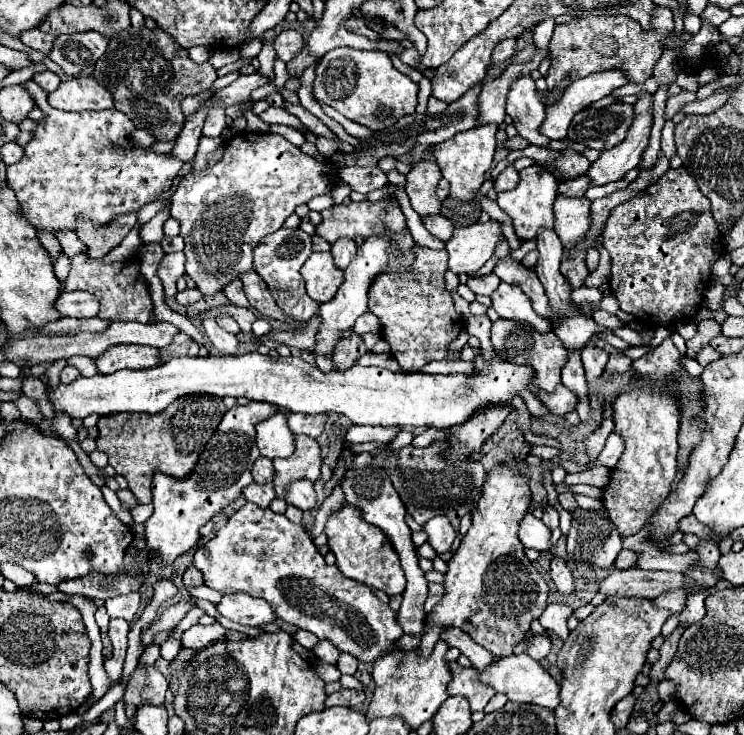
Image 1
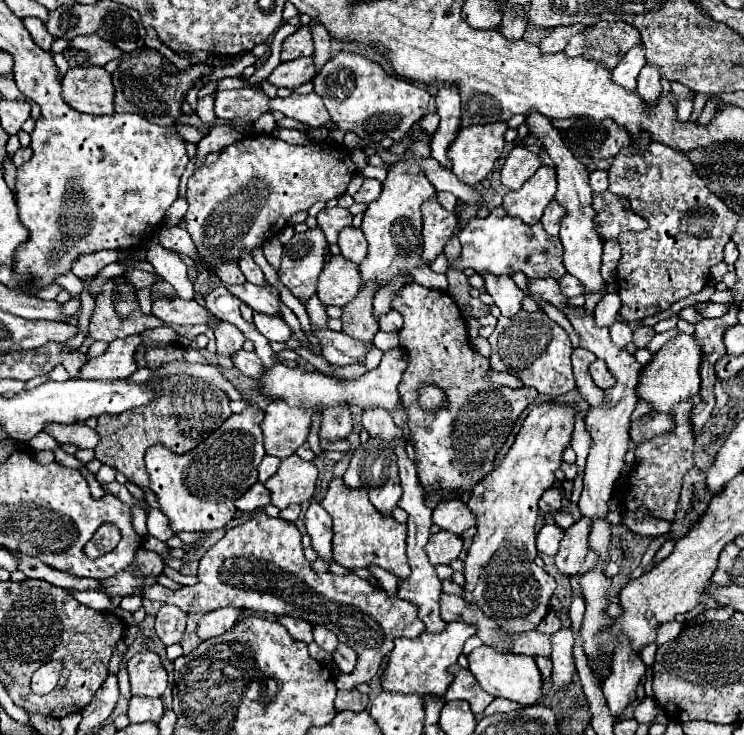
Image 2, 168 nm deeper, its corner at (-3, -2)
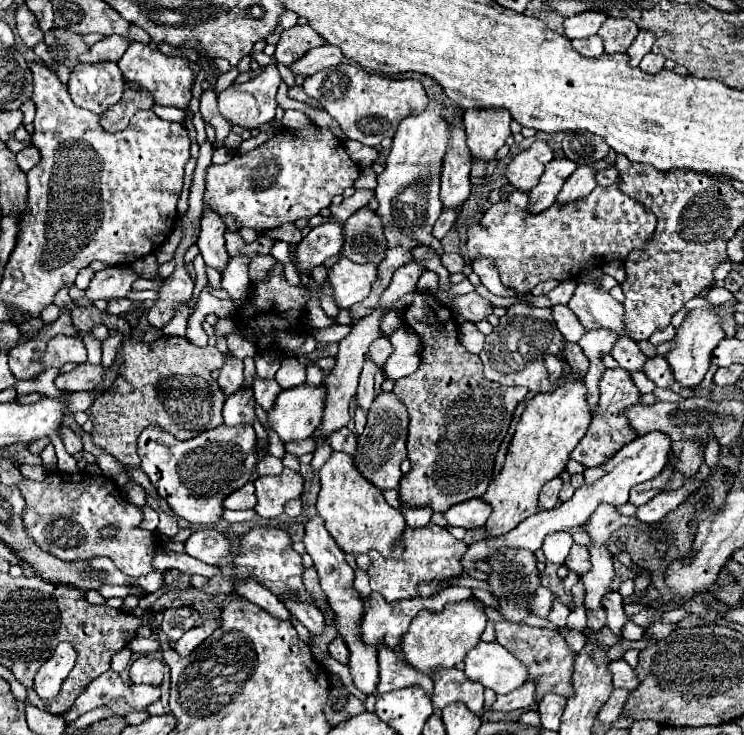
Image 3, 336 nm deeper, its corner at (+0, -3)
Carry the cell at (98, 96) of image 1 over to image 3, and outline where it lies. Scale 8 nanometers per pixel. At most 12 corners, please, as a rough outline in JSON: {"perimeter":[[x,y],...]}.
{"perimeter":[[114,62],[78,64],[68,92],[102,114],[122,98]]}

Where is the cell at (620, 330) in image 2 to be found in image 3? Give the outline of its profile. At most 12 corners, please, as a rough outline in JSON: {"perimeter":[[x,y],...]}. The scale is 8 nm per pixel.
{"perimeter":[[630,338],[618,340],[612,358],[628,372],[640,372],[646,356]]}

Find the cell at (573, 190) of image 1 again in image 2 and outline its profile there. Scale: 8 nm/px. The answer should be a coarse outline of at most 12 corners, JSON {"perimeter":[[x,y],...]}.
{"perimeter":[[607,171],[589,175],[593,193],[607,189]]}

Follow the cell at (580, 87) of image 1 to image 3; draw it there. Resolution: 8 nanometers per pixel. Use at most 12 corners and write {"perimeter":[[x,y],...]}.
{"perimeter":[[640,30],[628,48],[630,62],[638,66],[652,50],[656,34]]}

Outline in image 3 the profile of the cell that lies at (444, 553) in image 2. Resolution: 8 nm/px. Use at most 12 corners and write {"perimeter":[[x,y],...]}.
{"perimeter":[[436,524],[404,528],[400,556],[370,556],[388,602],[460,572],[466,544]]}

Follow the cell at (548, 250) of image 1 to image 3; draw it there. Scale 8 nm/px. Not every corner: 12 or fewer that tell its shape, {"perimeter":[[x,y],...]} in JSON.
{"perimeter":[[592,166],[578,170],[564,184],[558,204],[588,196],[596,188]]}

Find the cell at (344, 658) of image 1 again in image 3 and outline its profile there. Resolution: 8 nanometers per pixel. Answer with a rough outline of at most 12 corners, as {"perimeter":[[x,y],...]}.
{"perimeter":[[338,636],[328,644],[328,652],[340,664],[348,662],[348,648]]}

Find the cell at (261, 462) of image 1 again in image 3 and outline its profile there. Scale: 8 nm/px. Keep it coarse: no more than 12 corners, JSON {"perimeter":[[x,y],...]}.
{"perimeter":[[270,456],[260,458],[258,474],[280,474],[282,460]]}

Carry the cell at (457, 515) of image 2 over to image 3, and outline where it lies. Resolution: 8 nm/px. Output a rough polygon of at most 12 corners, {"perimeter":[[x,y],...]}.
{"perimeter":[[480,498],[444,512],[450,526],[482,528],[492,508]]}

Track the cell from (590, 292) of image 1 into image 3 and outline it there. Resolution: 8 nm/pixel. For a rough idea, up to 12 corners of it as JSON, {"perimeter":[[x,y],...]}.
{"perimeter":[[516,302],[486,336],[484,378],[552,388],[546,354],[562,354],[552,308]]}

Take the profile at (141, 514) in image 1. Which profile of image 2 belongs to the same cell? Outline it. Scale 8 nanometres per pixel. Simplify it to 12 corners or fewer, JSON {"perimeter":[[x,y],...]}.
{"perimeter":[[149,507],[147,531],[161,541],[173,537],[167,517]]}

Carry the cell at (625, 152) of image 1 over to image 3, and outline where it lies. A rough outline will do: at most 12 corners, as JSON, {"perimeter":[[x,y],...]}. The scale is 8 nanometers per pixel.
{"perimeter":[[650,52],[642,58],[640,68],[656,74],[664,66],[664,56]]}

